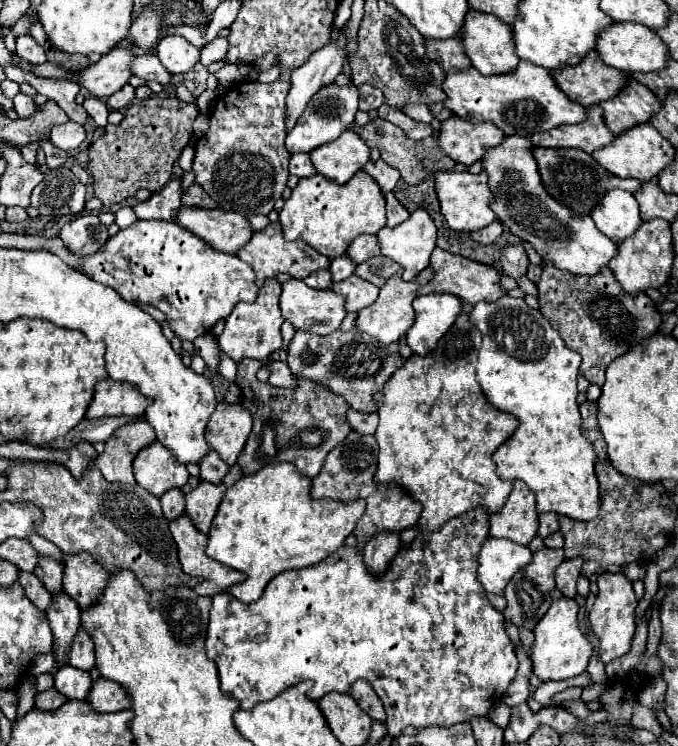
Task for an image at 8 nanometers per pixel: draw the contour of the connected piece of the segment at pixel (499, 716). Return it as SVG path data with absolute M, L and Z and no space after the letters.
M498 703L492 711L490 711L490 717L492 721L498 725L498 727L506 727L508 725L508 717L510 717L510 707L506 703Z

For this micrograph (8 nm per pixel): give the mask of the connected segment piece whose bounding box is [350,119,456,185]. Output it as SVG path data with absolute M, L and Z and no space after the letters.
M374 119L366 127L360 127L360 129L352 123L350 129L358 131L358 135L368 143L368 147L376 147L380 151L380 157L386 163L390 163L390 167L398 169L400 175L402 175L402 179L408 185L418 185L420 181L426 179L426 175L430 171L454 171L456 161L450 159L450 157L448 159L444 157L444 153L442 153L440 145L438 145L438 139L436 137L428 137L424 141L414 141L414 139L406 137L404 131L400 131L400 127L396 127L394 123L388 123L384 119Z

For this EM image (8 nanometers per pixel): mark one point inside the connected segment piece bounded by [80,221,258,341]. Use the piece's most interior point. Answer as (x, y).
(158, 263)

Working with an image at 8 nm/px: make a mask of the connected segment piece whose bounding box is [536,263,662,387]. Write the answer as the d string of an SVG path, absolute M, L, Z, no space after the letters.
M544 263L544 271L538 287L538 303L542 315L550 321L550 325L560 333L564 343L582 355L580 373L596 385L604 385L604 373L608 365L630 351L634 345L648 339L652 333L658 333L662 323L662 315L656 309L656 303L640 293L638 297L630 297L608 267L604 267L594 277L572 275L554 267L554 263Z

